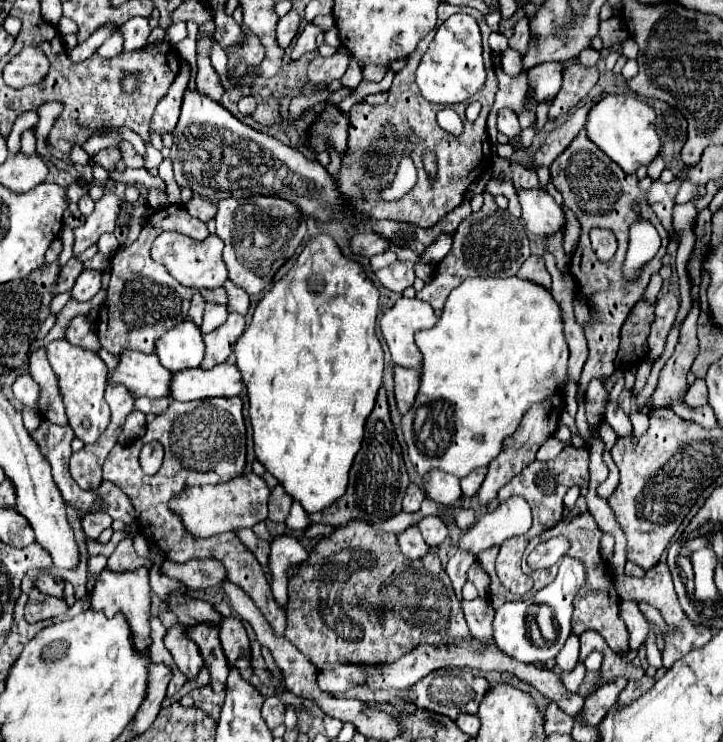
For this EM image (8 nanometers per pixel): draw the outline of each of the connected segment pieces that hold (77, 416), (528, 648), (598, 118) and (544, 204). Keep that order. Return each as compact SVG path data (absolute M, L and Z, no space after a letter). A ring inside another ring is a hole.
M66 339L52 341L48 345L48 361L58 375L58 383L62 387L66 415L70 419L70 427L74 429L76 437L84 443L94 443L102 431L106 431L110 423L110 407L104 399L104 391L108 387L108 367L106 363L92 351L82 347L74 347L66 343Z
M564 557L554 583L540 589L532 599L508 601L496 609L494 641L496 645L518 661L546 663L558 655L566 639L572 635L574 597L586 583L586 567L582 559Z
M606 95L600 103L596 103L590 111L586 131L588 137L626 173L634 173L642 165L650 165L662 149L660 137L656 133L656 115L654 109L632 97L632 95Z
M518 189L522 219L534 235L552 235L562 227L562 211L544 189Z

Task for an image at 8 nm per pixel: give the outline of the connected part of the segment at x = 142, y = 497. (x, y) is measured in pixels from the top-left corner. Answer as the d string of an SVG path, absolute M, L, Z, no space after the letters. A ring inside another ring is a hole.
M212 397L202 401L178 403L172 401L170 407L158 415L154 421L146 425L146 435L136 439L130 445L116 445L106 463L104 463L104 479L116 483L130 499L136 509L136 519L142 525L142 533L148 539L154 539L160 549L166 553L166 559L176 563L186 563L188 559L204 559L214 557L222 561L226 567L226 575L232 583L240 585L250 599L256 603L260 613L266 617L270 627L278 637L284 635L286 629L286 609L274 599L266 573L260 561L254 557L252 551L236 537L236 533L222 533L208 539L194 539L170 511L170 499L180 495L180 491L194 487L194 485L218 485L230 481L244 473L246 467L246 425L242 417L242 399L240 397ZM148 441L160 441L164 447L164 463L156 475L146 475L138 463L138 455L142 445Z

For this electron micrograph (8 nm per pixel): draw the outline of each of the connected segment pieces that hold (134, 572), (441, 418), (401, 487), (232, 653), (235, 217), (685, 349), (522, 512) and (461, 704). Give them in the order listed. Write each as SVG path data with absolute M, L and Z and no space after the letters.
M104 567L102 573L98 575L96 585L94 585L90 605L94 609L102 609L108 617L122 611L128 617L128 623L130 623L130 629L134 633L136 645L138 647L148 647L150 645L150 627L148 627L148 619L150 619L150 581L148 581L148 569L146 567L138 567L138 569L130 569L130 571L112 571L112 569Z
M466 279L450 293L438 325L416 333L416 345L424 355L422 383L414 407L402 417L402 429L410 461L422 481L426 481L432 469L462 479L478 467L488 467L498 451L502 451L504 439L518 429L522 415L534 403L552 399L570 383L570 349L564 337L562 309L550 289L538 287L528 279Z
M380 387L378 397L376 397L376 405L374 405L370 417L366 419L364 441L362 441L362 447L360 447L354 463L352 463L350 483L348 483L346 493L340 499L336 499L330 507L324 507L322 511L316 511L316 513L308 513L310 525L340 527L340 525L346 525L350 519L364 519L368 523L382 523L400 511L406 487L408 487L408 473L406 473L402 449L396 439L394 425L390 421L386 389Z
M222 615L222 627L220 627L220 643L228 657L228 665L236 665L242 673L242 677L250 679L254 675L252 669L252 657L250 657L250 639L246 635L244 625L238 617L224 617Z
M228 197L218 203L216 235L224 241L228 277L248 295L256 295L270 285L280 265L300 247L306 235L306 221L296 205L280 197Z
M694 303L686 321L680 327L680 343L676 345L672 357L666 361L658 387L652 393L652 409L668 407L670 399L682 399L686 391L686 373L690 371L699 353L699 340L696 337L696 323L700 317L700 305Z
M522 497L502 501L496 511L480 515L480 519L460 535L458 549L478 557L490 547L502 545L508 537L522 535L530 529L532 513Z
M448 677L448 679L420 679L414 687L412 687L412 695L410 701L418 707L442 713L442 715L450 715L452 719L456 719L456 715L462 713L476 713L478 705L484 697L484 693L488 691L488 681L484 677L470 677L470 681L462 679L462 677Z

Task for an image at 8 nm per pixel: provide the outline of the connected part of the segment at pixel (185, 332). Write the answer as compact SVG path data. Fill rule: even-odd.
M184 321L170 329L156 343L156 355L168 371L184 371L190 367L200 367L204 359L206 343L202 331L196 323Z

